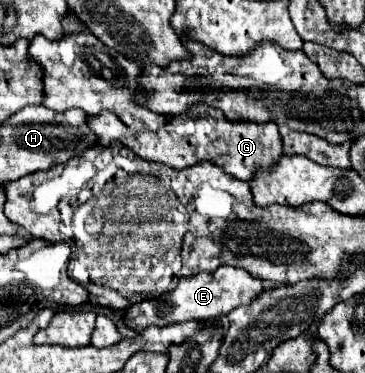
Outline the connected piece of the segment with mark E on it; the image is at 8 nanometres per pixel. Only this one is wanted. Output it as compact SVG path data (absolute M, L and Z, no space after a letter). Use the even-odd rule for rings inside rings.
M223 266L217 272L199 272L195 276L179 280L173 292L131 304L131 308L127 308L125 312L123 322L135 332L141 332L151 324L163 328L167 324L179 324L187 320L209 320L215 316L225 316L241 304L249 304L261 290L263 282L255 280L247 270Z

